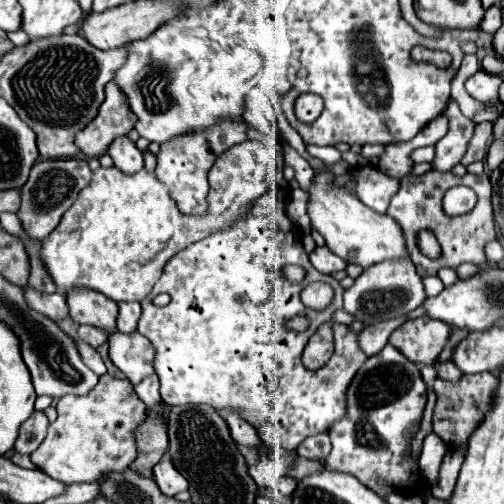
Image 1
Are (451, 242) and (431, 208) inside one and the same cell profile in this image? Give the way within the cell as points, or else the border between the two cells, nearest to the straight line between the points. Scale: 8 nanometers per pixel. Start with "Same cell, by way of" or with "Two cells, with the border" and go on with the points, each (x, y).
Same cell, by way of (446, 226)

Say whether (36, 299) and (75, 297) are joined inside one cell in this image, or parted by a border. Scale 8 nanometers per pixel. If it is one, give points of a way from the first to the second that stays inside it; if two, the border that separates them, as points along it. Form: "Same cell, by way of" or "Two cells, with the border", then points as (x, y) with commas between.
Two cells, with the border (63, 294), (66, 297), (66, 304), (68, 304), (69, 317)

